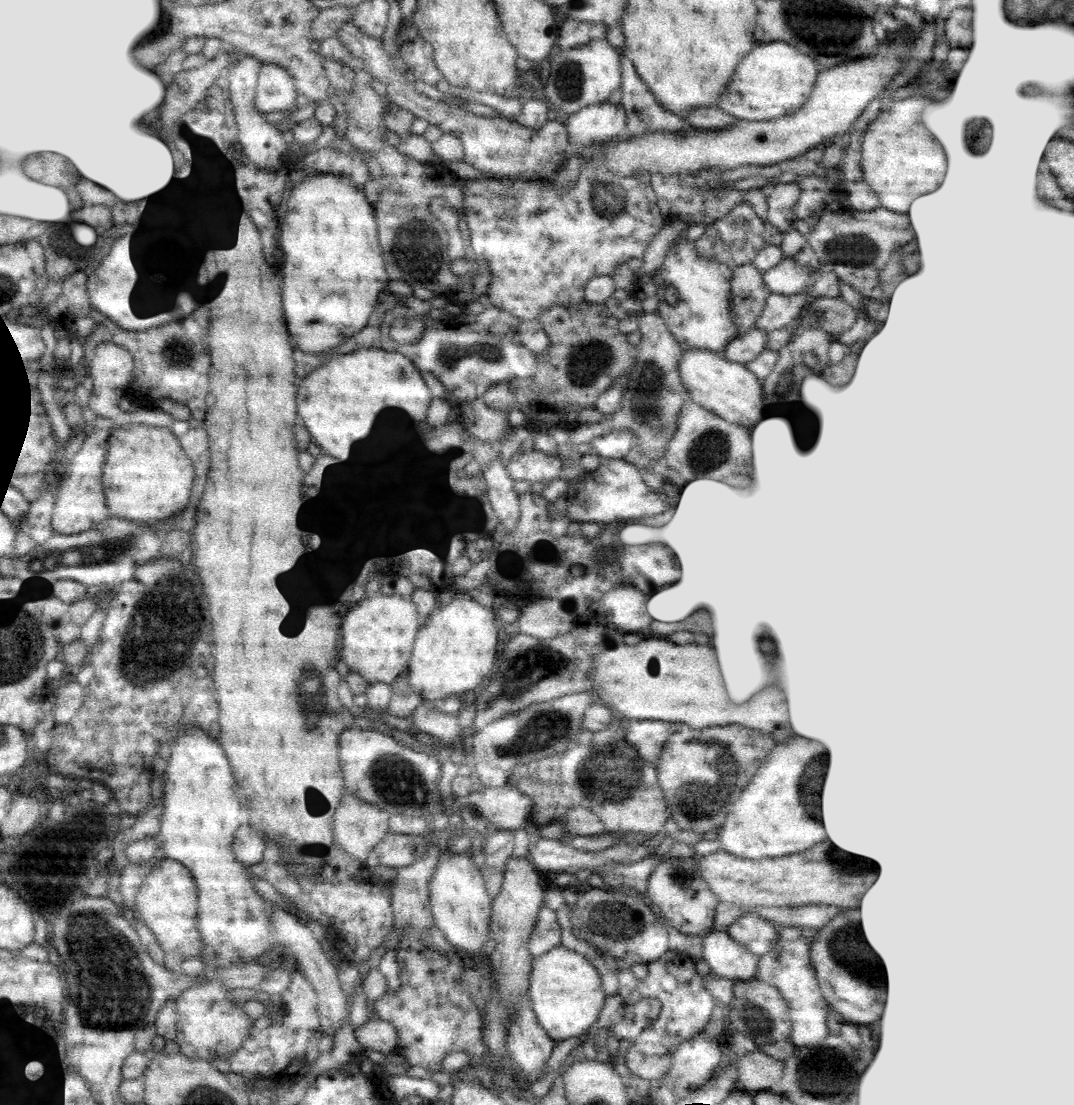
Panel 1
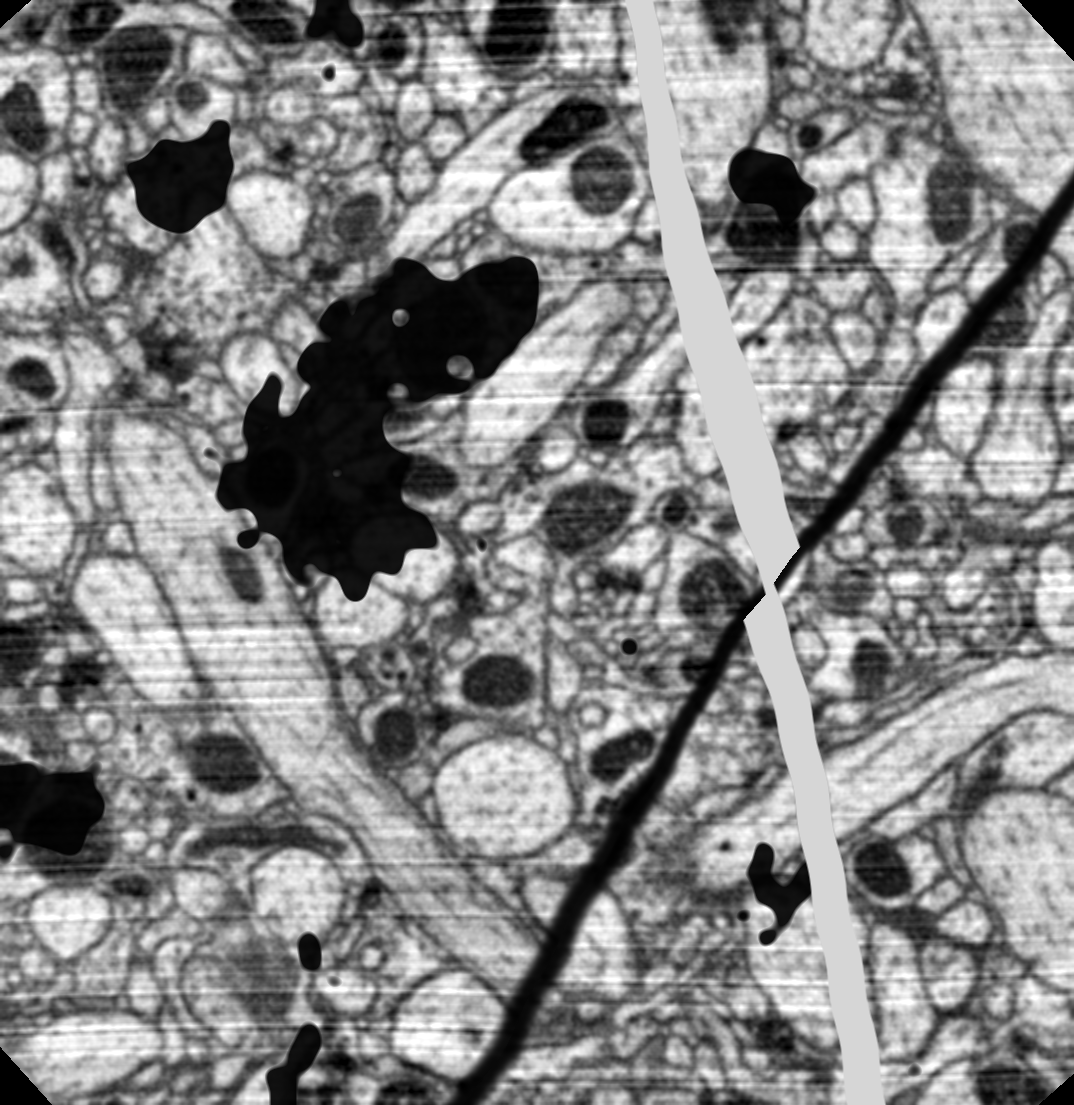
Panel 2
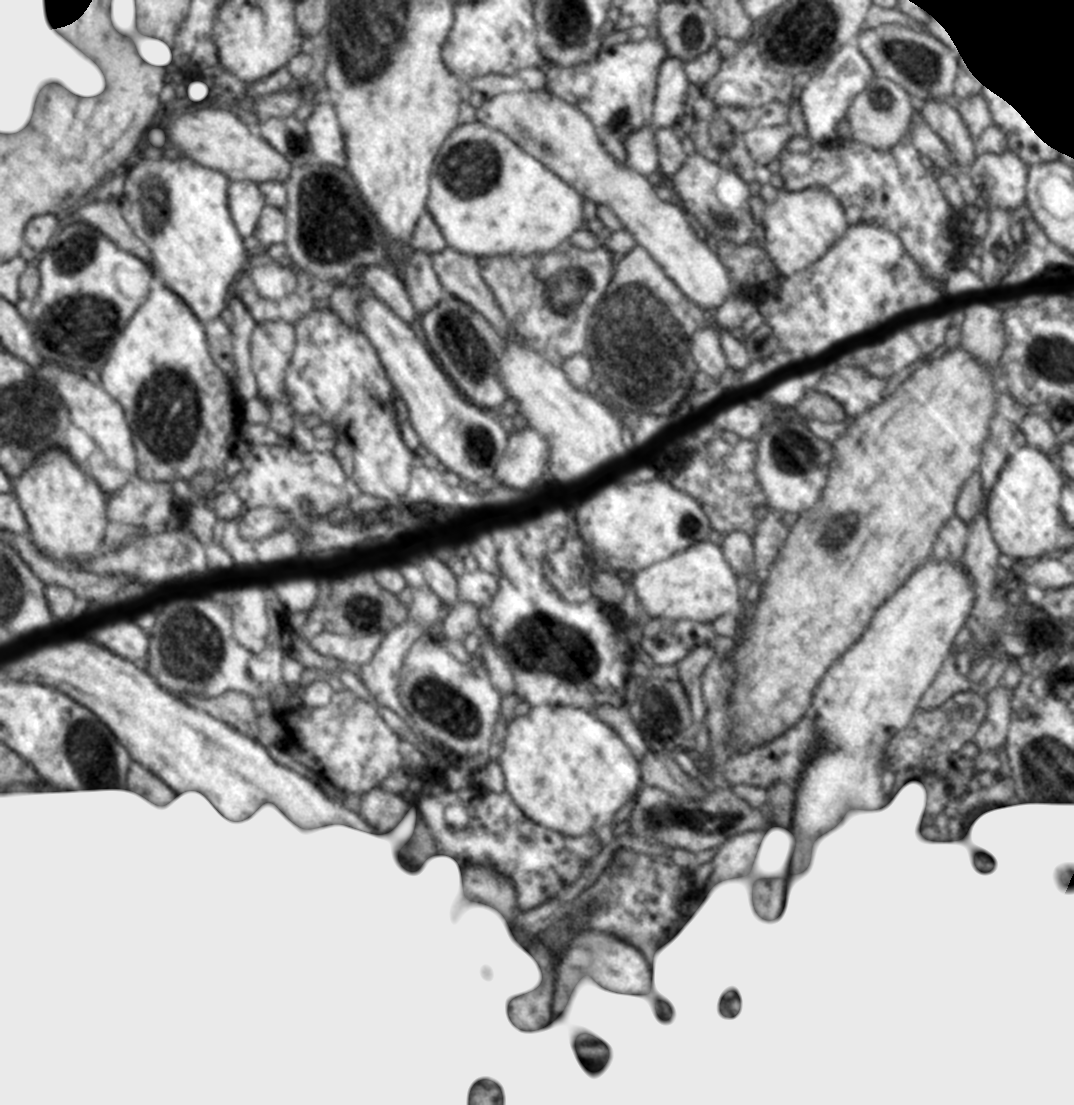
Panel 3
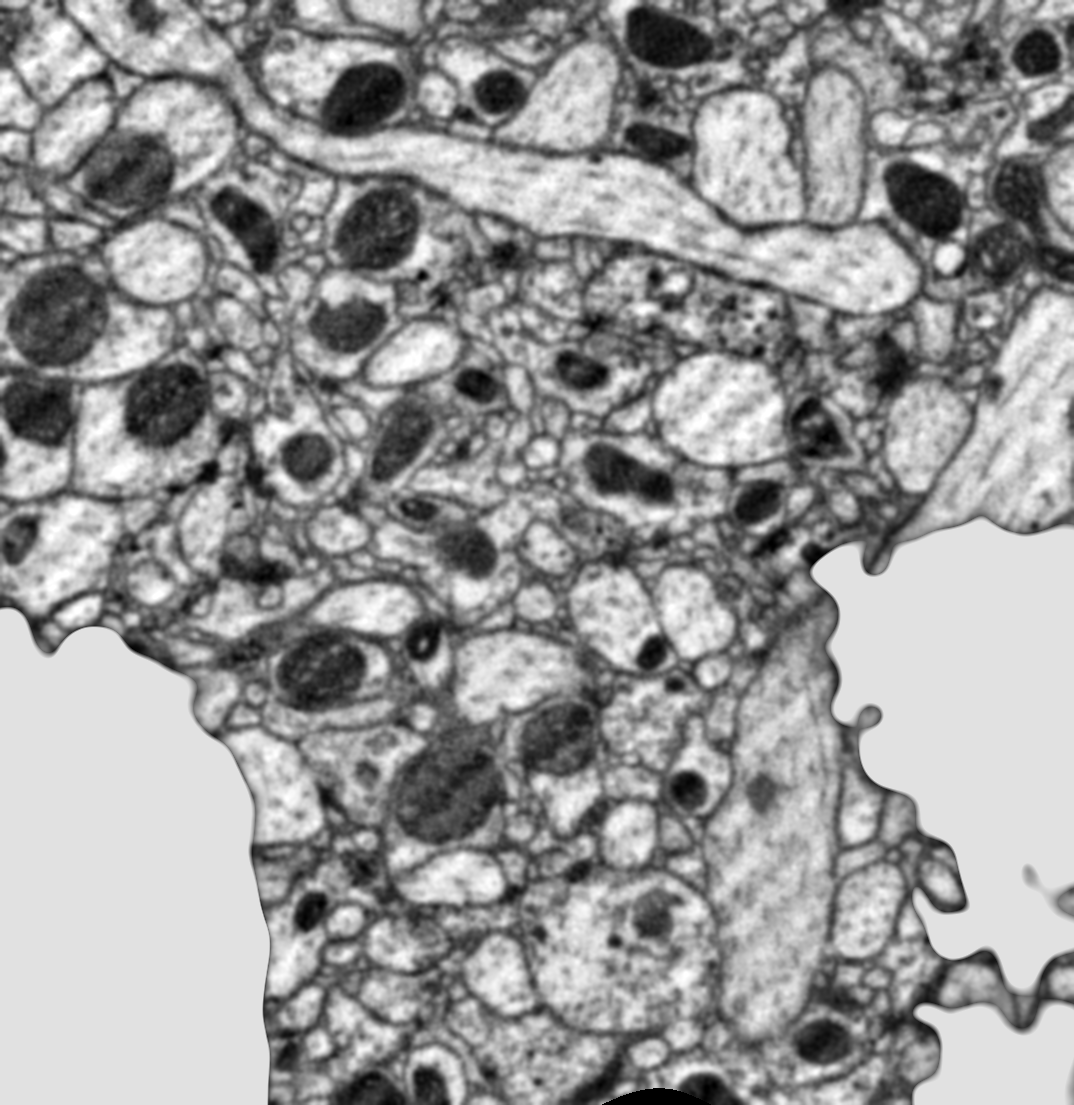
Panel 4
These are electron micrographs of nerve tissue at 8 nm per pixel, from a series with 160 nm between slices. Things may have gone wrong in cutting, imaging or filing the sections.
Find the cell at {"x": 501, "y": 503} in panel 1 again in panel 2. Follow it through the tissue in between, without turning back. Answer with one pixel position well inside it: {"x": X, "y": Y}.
{"x": 564, "y": 673}

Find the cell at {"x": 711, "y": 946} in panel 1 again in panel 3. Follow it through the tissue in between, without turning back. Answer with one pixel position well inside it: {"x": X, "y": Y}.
{"x": 670, "y": 102}

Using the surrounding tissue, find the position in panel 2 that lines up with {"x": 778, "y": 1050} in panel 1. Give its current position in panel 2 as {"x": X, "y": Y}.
{"x": 388, "y": 23}

